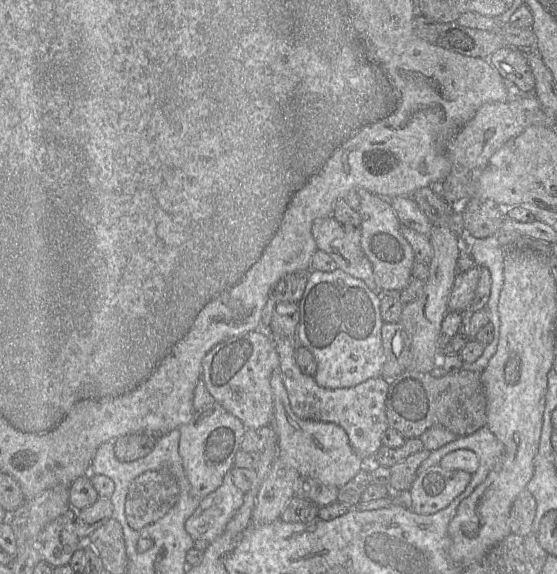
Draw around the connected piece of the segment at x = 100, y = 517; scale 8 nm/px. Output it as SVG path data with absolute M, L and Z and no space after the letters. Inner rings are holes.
M99 497L90 507L76 512L77 535L85 543L97 528L112 518L112 514L113 505L110 498Z

